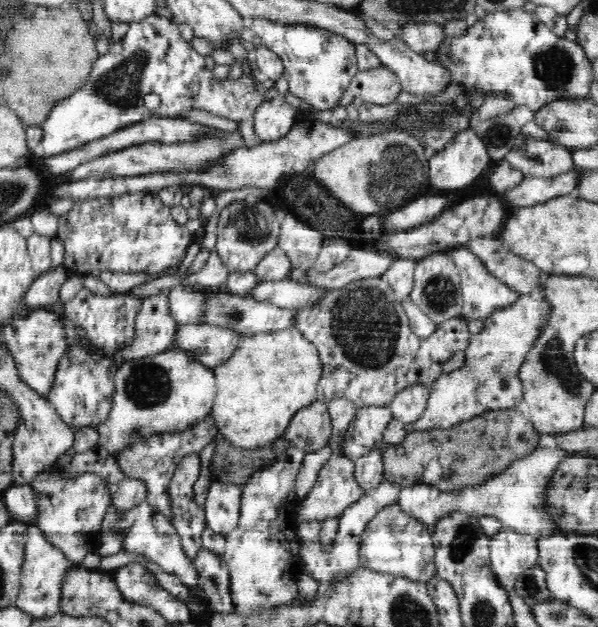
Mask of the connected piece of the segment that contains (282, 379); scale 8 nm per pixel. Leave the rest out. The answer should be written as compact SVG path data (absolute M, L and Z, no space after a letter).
M294 325L282 331L243 337L233 356L213 371L217 396L212 415L218 433L235 447L255 449L270 445L282 437L291 419L302 408L317 400L317 385L321 380L323 365L317 347L305 339Z

